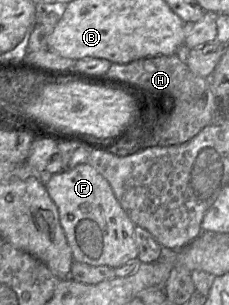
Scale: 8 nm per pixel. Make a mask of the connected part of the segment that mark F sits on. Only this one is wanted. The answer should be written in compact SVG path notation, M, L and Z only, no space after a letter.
M88 163L47 176L45 188L58 209L73 261L117 268L138 257L135 224L116 199L108 181Z

